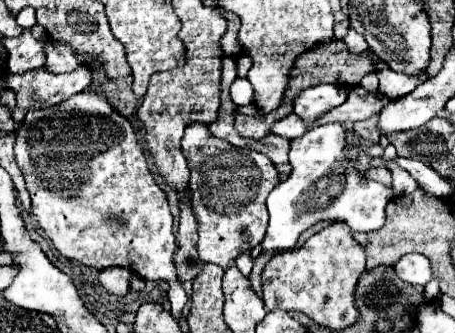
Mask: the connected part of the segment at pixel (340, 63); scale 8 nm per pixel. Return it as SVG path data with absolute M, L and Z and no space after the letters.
M330 41L326 47L322 49L312 49L308 53L304 53L304 57L298 57L296 61L296 69L292 73L292 79L290 79L290 91L286 91L286 97L284 101L292 101L300 89L306 89L310 85L318 85L318 83L348 83L348 85L358 85L362 81L362 77L366 77L368 73L374 73L376 71L377 64L370 59L368 54L356 54L350 53L344 45L344 41Z

